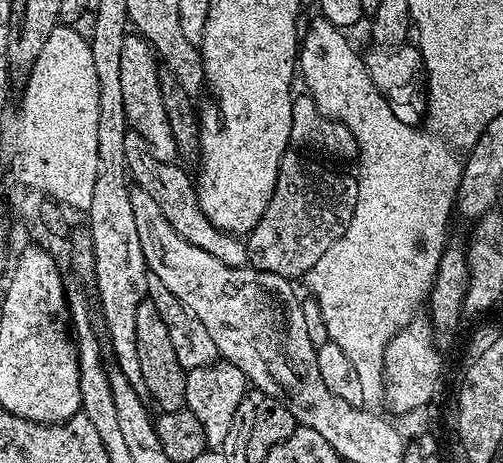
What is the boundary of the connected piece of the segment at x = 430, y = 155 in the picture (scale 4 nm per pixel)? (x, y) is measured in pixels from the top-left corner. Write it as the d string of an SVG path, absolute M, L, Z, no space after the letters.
M316 18L309 24L309 29L304 29L303 39L299 44L299 76L305 79L304 91L315 102L315 106L319 106L319 110L323 114L327 114L327 118L343 122L351 130L351 134L355 134L355 142L357 143L357 151L359 153L359 165L361 169L355 172L357 178L357 198L355 206L355 214L351 214L351 222L347 226L347 230L343 230L343 238L339 238L339 242L335 242L323 254L322 258L317 261L314 267L305 275L305 282L311 290L312 299L316 300L322 312L322 318L325 322L326 332L328 332L329 340L333 341L337 336L349 336L353 338L353 350L355 354L350 360L355 360L355 374L359 374L359 384L363 386L363 405L377 406L373 404L381 404L385 398L385 351L389 345L389 341L393 340L398 332L414 319L417 307L422 304L428 297L430 288L433 287L433 280L437 277L437 267L441 261L441 256L445 253L447 241L445 235L449 232L449 215L454 215L455 205L457 203L457 191L461 185L461 169L462 161L457 160L455 153L449 149L449 144L441 136L436 136L433 132L424 132L424 127L404 124L399 122L399 118L395 118L395 114L391 114L391 106L387 103L377 87L371 82L371 78L367 74L365 65L360 55L353 53L353 48L349 45L349 40L342 29L336 28L331 22L327 22L323 18Z

